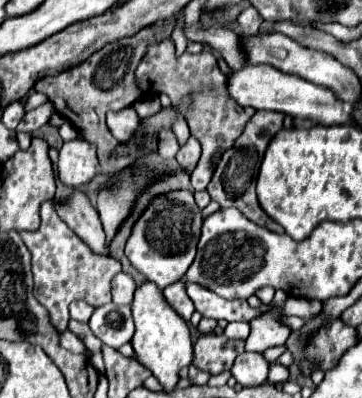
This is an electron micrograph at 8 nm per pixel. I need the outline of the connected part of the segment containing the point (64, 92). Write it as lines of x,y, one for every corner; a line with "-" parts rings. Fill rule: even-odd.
165,23
163,27
147,27
141,29
139,33
135,33
133,37
125,37
119,39
115,43
105,45
103,49
99,49
97,53
93,53
85,63
75,65
55,77
43,77
41,81
35,83
35,91
45,93
49,97
49,101
55,105
55,111
69,119
77,131
81,131
83,139
97,145
97,157
101,163
101,171
105,175
117,173
123,167
129,167
131,163
135,163
139,157
117,157
113,155
113,149
119,145
117,139
109,133
107,125
105,125
105,115
107,111
121,111
125,107
131,107
139,97
141,91
135,85
135,67
139,65
141,57
145,55
147,45
151,43
159,43
163,39
167,39
171,35
173,23
-
97,115
97,119
95,119

